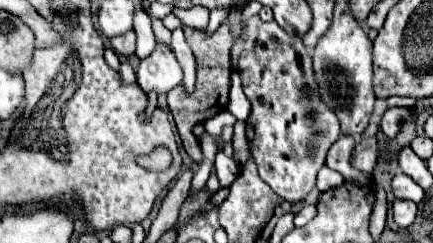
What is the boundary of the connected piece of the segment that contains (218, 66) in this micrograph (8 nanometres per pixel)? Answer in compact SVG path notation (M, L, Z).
M224 22L212 36L206 36L202 30L192 30L192 28L184 28L186 34L186 42L192 48L194 56L196 56L196 88L192 94L186 94L182 88L171 90L167 94L167 103L169 110L174 116L178 134L182 138L182 146L188 152L188 156L196 162L200 162L202 152L198 146L198 140L194 138L192 128L208 118L212 118L214 114L220 114L222 110L226 110L228 106L228 92L230 92L230 74L232 74L232 64L230 64L230 48L232 48L232 34L230 34L230 26L228 22Z

